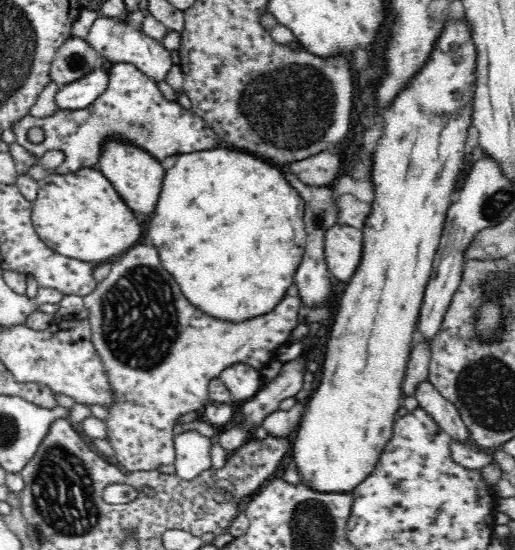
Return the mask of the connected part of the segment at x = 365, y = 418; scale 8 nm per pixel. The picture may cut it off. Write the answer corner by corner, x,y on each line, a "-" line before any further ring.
461,20
460,22
447,23
443,35
438,38
431,52
430,58
426,64
416,73
413,81
409,82
398,93
395,101
381,113
384,119
385,128
383,136
379,139
377,146
372,153
373,160
373,178
374,183
374,199
372,200
372,212
366,219
363,232
363,253
360,264
356,267
353,277
346,285
346,289
341,297
341,303
335,320
333,320
332,328
329,330
330,339
327,343
327,352
323,361
323,375
321,375
321,385
315,391
310,393
306,401
305,413
298,427
295,429
296,436
292,443
292,458
295,462
295,468
301,476
303,484
307,488
323,493
347,493
352,494
354,489
363,484
365,480
373,473
379,461
381,452
387,447
387,443
393,437
393,424
395,415
402,406
406,398
403,394
403,381
407,375
407,364
410,353
416,340
416,329
418,326
418,317
420,307
423,301
424,291
427,287
431,272
432,263
440,244
440,237
445,225
445,217
452,200
455,198
455,183
457,183
457,174
459,173
459,165
463,161
463,145
467,139
467,130
472,125
471,115
473,111
473,95
475,91
475,46
471,40
469,22

